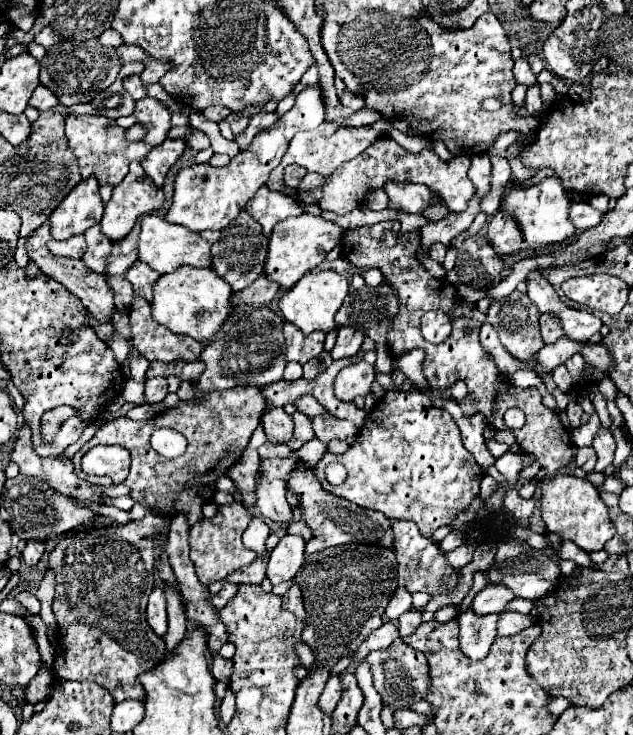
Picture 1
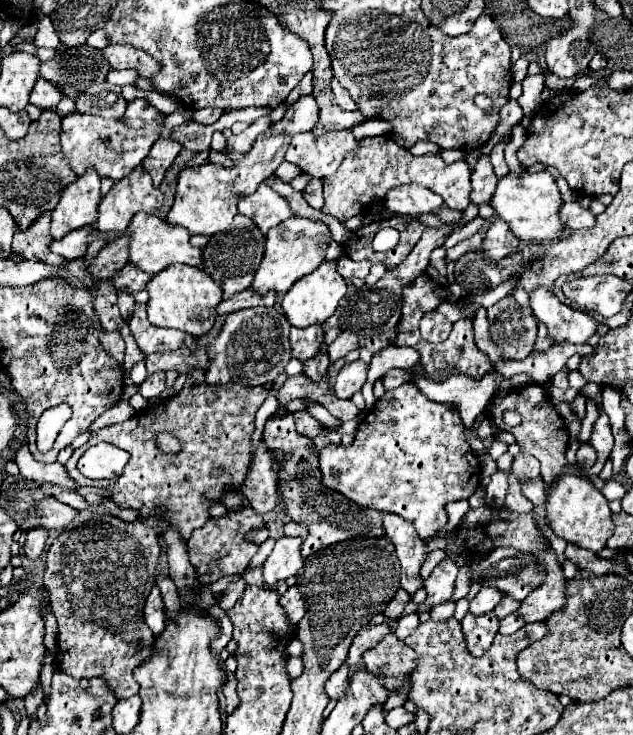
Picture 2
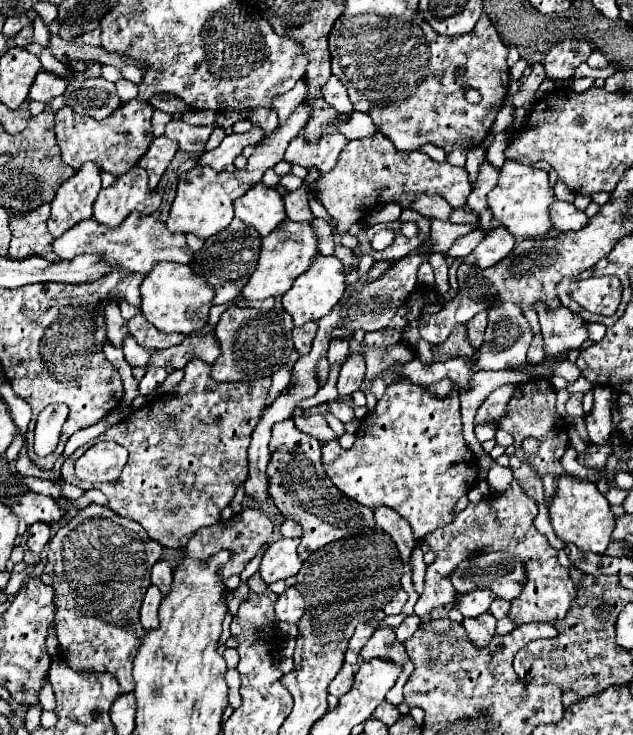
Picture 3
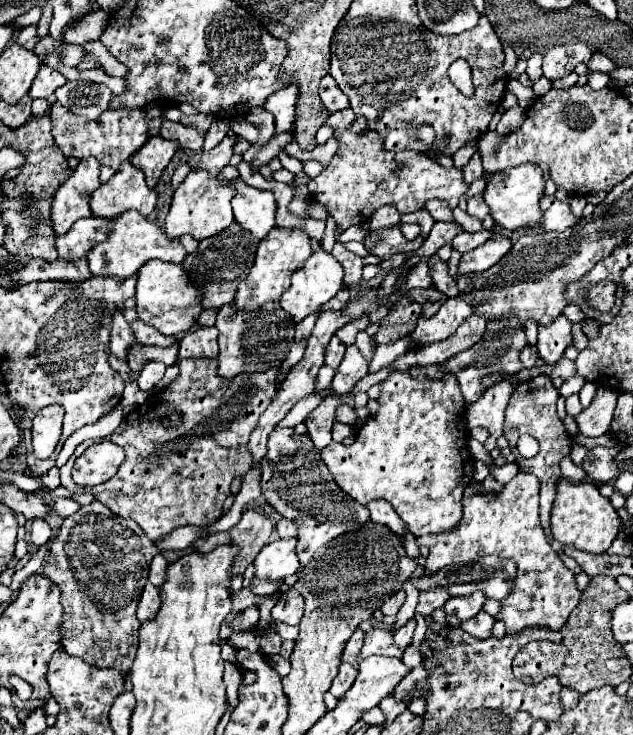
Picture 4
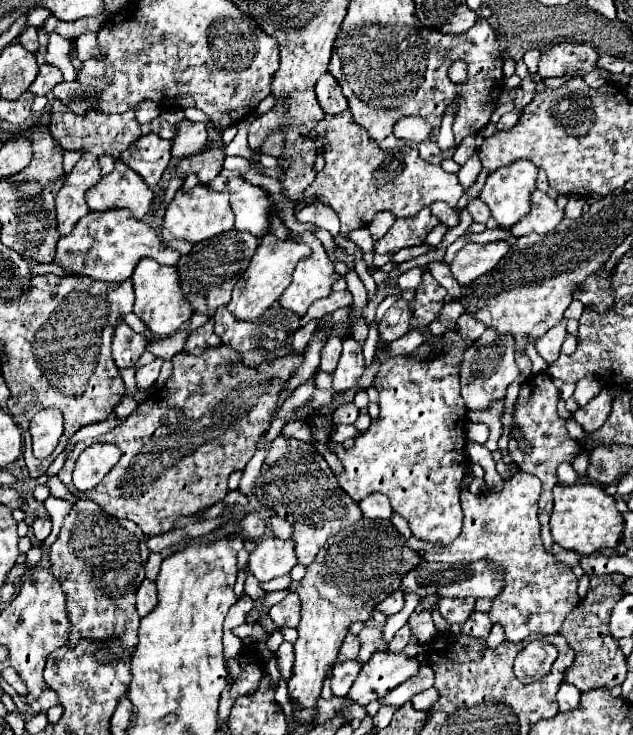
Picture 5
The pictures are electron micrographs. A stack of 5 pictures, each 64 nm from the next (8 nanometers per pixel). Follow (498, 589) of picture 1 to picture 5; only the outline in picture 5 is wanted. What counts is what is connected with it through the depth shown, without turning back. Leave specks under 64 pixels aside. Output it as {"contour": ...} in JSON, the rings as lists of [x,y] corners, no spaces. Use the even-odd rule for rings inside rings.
{"contour":[[[440,598],[440,614],[446,618],[448,626],[454,626],[454,624],[464,624],[468,620],[468,616],[472,614],[474,610],[474,602],[476,598],[464,598],[464,600],[454,600],[454,598]]]}

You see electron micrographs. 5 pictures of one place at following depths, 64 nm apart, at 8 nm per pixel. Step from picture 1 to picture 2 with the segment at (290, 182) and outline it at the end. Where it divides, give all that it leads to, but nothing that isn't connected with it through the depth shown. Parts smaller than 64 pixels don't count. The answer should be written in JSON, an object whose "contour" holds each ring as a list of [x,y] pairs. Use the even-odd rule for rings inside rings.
{"contour":[[[282,162],[280,166],[278,166],[278,170],[276,170],[276,176],[280,178],[280,180],[284,180],[284,182],[290,182],[294,176],[298,176],[300,174],[300,170],[294,166],[294,164],[290,164],[290,162]]]}

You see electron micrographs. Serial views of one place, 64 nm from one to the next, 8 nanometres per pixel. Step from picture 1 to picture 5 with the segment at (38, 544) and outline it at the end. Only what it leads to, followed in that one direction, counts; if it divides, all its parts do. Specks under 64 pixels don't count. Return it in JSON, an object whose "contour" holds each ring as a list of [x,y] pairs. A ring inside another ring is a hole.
{"contour":[[[46,516],[46,518],[36,518],[36,520],[32,522],[32,530],[34,530],[34,536],[36,536],[40,542],[46,540],[48,534],[50,534],[50,530],[52,530],[52,518],[50,518],[50,516]]]}

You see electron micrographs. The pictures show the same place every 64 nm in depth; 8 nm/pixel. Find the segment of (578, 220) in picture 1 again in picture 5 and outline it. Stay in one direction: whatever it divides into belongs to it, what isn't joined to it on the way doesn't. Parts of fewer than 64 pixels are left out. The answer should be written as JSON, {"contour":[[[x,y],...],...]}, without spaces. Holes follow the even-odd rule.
{"contour":[[[534,190],[530,196],[530,212],[528,216],[524,216],[520,222],[516,222],[510,228],[512,236],[528,236],[530,232],[536,234],[546,234],[550,230],[554,230],[558,226],[558,222],[562,220],[564,212],[556,208],[556,202],[540,190]]]}

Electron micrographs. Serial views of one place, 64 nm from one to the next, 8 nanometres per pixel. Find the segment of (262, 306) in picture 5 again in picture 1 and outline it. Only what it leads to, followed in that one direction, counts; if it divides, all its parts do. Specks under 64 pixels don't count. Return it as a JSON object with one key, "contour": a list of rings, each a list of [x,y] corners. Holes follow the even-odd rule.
{"contour":[[[300,214],[296,218],[282,220],[280,224],[276,224],[270,236],[268,256],[264,262],[264,276],[270,282],[278,284],[282,290],[290,290],[304,274],[316,268],[336,244],[340,244],[342,232],[342,228],[338,228],[334,222],[324,220],[322,216]]]}

